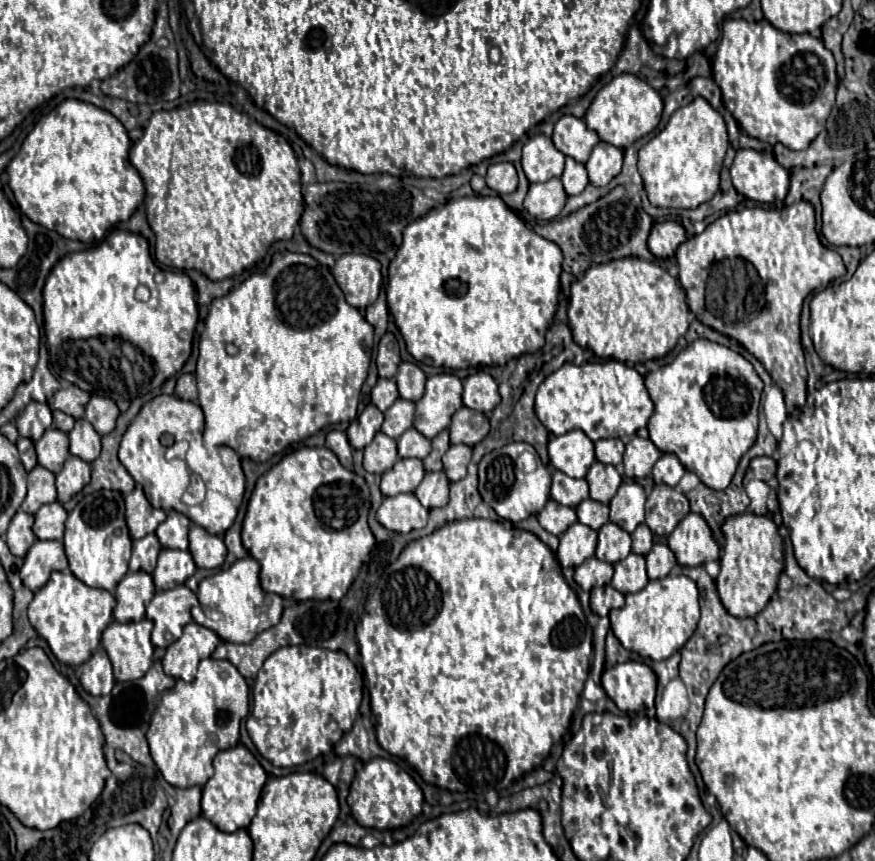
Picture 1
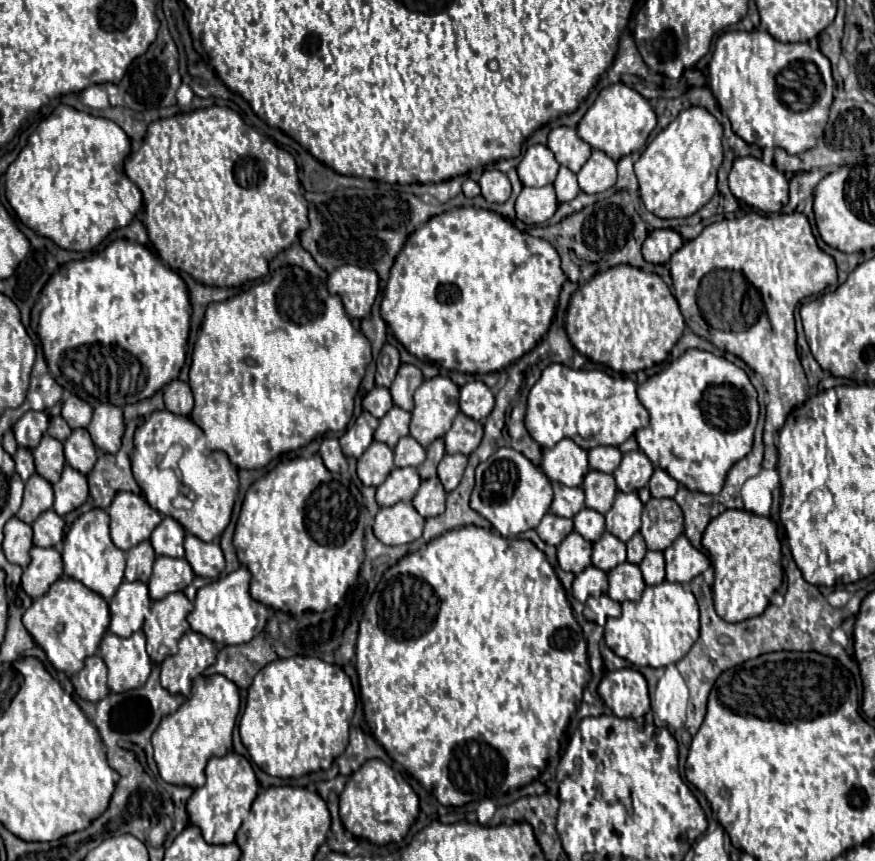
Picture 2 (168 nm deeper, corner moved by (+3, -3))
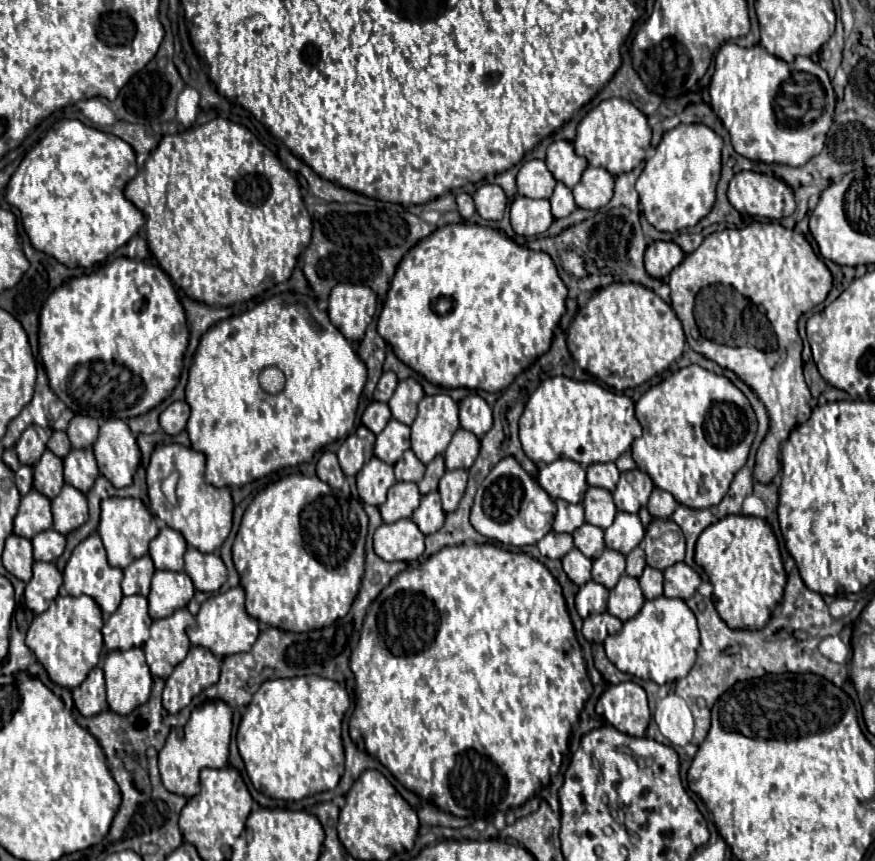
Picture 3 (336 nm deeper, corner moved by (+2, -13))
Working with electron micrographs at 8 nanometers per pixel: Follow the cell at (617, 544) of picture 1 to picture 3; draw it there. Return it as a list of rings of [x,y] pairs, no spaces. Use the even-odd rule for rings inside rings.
[[[605,548],[601,558],[593,560],[593,580],[603,584],[605,588],[613,588],[625,572],[625,556]]]

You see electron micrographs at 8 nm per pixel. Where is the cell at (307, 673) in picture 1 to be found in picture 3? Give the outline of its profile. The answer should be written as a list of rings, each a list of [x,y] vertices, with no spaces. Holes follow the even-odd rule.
[[[321,676],[267,680],[261,684],[237,730],[239,754],[255,790],[289,802],[333,790],[343,774],[341,722],[347,708],[347,690]]]

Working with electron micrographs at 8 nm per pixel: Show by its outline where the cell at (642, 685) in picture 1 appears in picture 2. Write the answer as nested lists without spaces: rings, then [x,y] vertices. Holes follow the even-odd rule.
[[[634,668],[608,672],[598,684],[598,694],[618,718],[642,718],[650,710],[646,678]]]

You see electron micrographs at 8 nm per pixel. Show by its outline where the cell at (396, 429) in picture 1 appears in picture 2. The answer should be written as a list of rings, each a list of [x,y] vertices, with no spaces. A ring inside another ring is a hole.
[[[392,406],[390,412],[386,412],[386,416],[380,418],[380,426],[374,432],[374,440],[394,448],[396,442],[408,434],[408,426],[410,426],[410,412]]]

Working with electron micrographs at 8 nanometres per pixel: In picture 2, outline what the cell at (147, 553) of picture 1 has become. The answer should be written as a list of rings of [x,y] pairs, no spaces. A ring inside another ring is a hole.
[[[146,540],[146,542],[138,544],[138,546],[134,546],[130,550],[130,554],[138,560],[138,580],[148,582],[152,575],[152,564],[154,564],[154,558],[156,558],[152,544]]]

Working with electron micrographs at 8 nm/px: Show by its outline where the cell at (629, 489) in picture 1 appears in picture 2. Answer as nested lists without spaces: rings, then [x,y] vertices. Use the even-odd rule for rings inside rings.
[[[616,492],[614,504],[606,514],[606,530],[628,542],[640,530],[642,502],[636,492]]]

